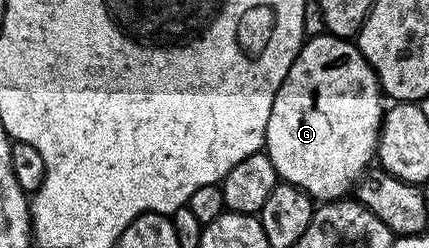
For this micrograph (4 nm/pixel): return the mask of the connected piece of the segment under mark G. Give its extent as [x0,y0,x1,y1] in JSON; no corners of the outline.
[264,34,384,202]

